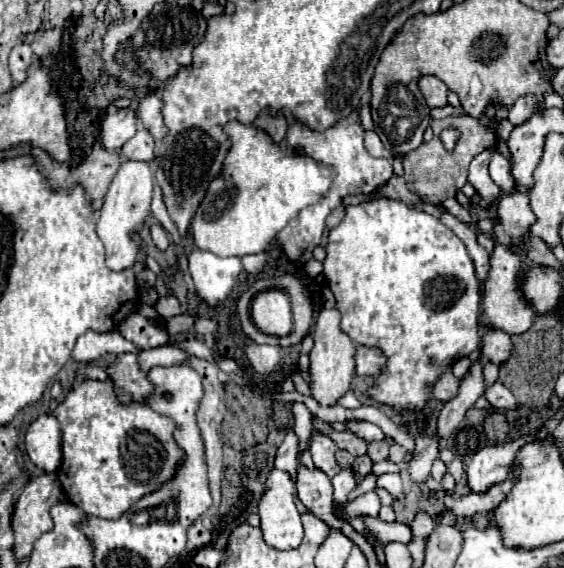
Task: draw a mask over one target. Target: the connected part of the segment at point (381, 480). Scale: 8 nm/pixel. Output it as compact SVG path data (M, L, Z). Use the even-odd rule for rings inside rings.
M384 474L384 476L378 476L376 486L386 488L386 490L396 498L396 500L404 500L402 482L400 482L400 476L398 476L398 474Z

